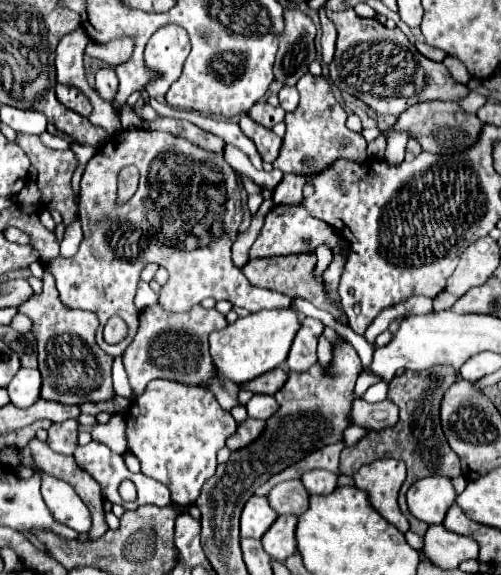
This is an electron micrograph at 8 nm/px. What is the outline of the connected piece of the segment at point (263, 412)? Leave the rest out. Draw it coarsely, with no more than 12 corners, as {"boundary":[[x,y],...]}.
{"boundary":[[253,395],[249,417],[267,421],[279,409],[273,395]]}

